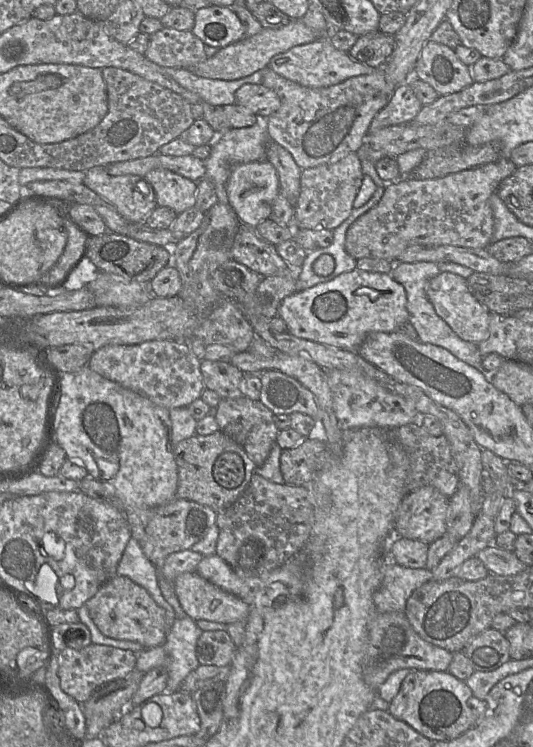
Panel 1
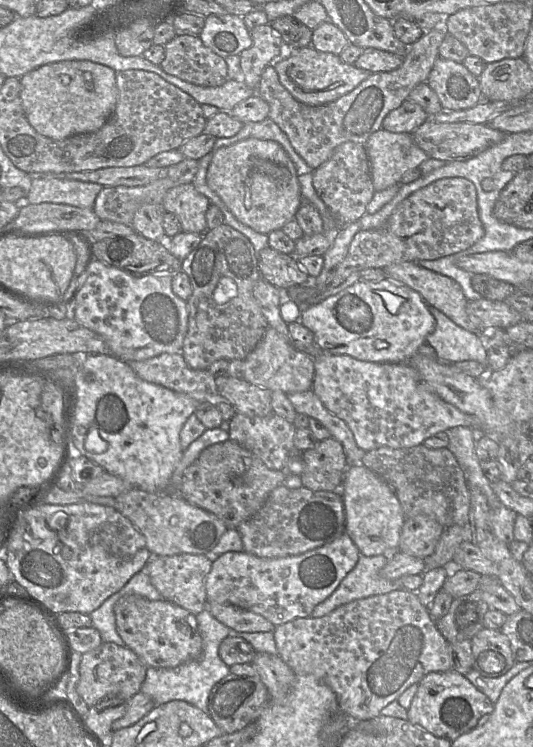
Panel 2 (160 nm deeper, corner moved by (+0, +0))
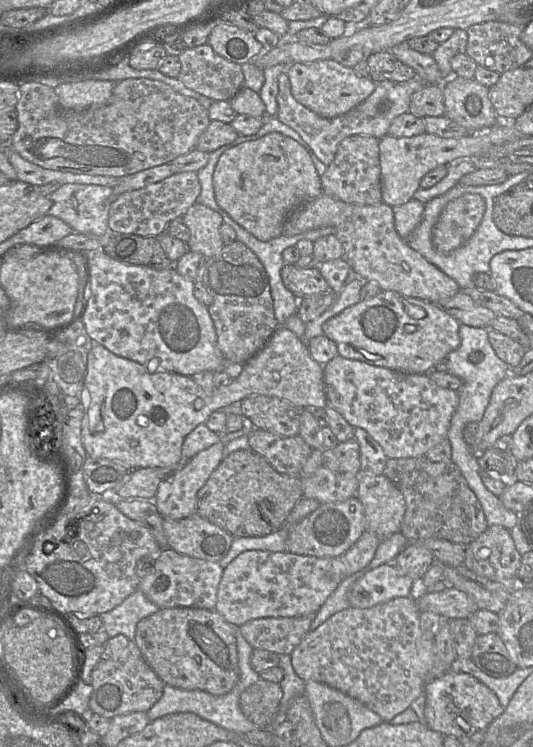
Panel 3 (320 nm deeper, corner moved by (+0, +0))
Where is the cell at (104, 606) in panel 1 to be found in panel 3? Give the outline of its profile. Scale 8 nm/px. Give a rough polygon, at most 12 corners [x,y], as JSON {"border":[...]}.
{"border":[[160,608],[134,641],[165,684],[220,696],[240,678],[215,610]]}

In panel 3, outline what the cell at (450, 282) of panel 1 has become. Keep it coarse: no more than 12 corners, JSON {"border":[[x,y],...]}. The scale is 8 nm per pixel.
{"border":[[322,194],[282,235],[331,229],[381,291],[437,303],[461,290],[398,234],[393,207]]}

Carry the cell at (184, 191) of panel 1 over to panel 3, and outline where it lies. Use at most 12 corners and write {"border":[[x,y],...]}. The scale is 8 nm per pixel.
{"border":[[196,202],[182,216],[188,248],[206,258],[224,245],[219,213]]}

